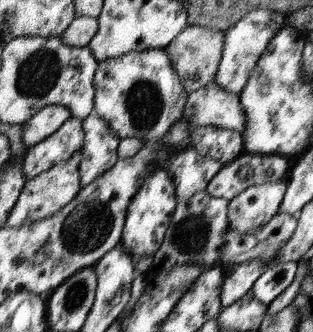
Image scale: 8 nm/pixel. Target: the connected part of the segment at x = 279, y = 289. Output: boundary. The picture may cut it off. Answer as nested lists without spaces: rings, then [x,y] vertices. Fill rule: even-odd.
[[[292,261],[266,269],[254,282],[250,292],[264,306],[269,306],[292,285],[296,279],[296,270],[297,262]]]

